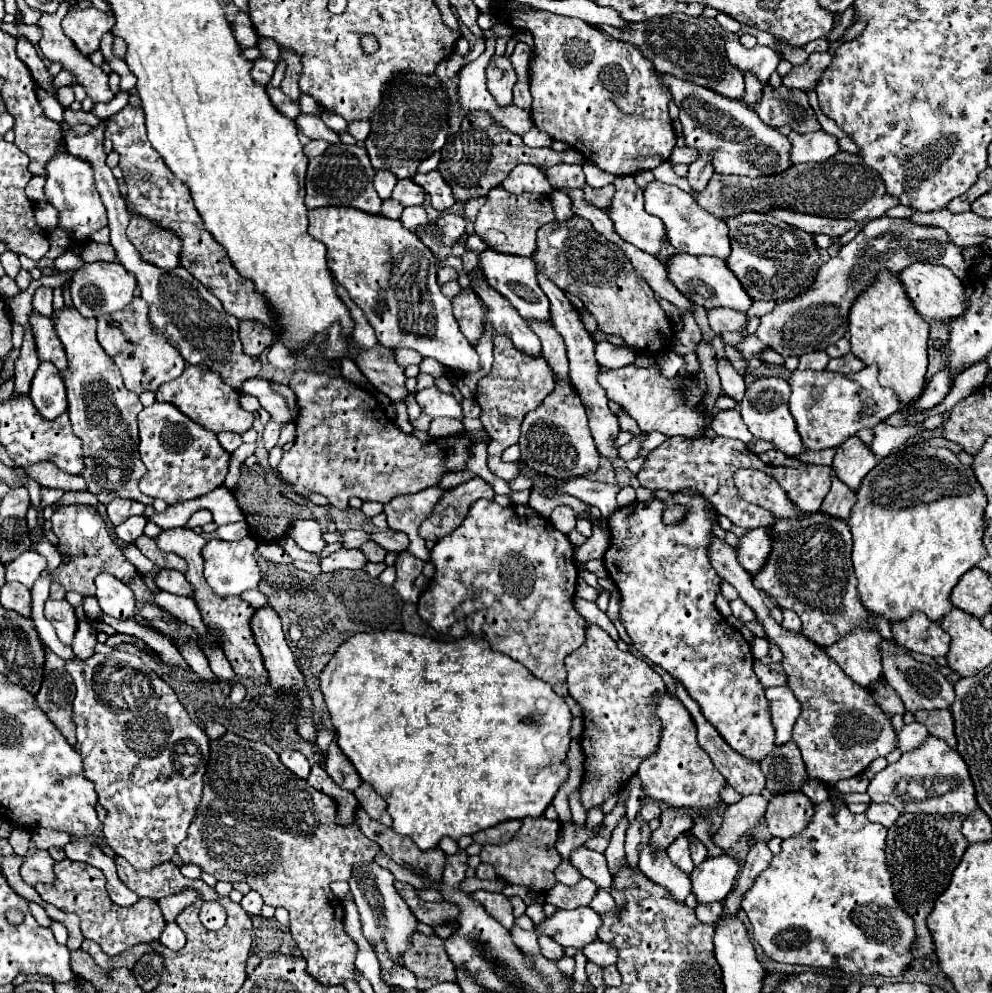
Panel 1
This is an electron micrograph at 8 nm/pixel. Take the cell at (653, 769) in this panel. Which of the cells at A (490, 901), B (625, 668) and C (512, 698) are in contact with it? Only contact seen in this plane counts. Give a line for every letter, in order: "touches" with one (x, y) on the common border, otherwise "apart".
A: apart
B: touches (659, 732)
C: apart

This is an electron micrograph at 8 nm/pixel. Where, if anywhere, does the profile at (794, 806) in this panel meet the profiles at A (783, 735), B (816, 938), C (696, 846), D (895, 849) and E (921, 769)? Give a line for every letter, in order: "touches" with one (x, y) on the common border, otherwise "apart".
A: apart
B: touches (805, 828)
C: apart
D: apart
E: apart

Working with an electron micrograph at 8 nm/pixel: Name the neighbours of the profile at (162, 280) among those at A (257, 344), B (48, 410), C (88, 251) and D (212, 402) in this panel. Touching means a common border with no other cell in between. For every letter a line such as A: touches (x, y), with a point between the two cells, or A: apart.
A: touches (241, 343)
B: apart
C: touches (114, 250)
D: touches (215, 371)

